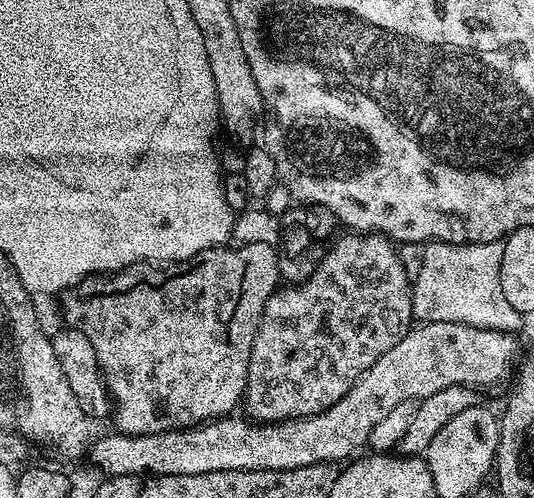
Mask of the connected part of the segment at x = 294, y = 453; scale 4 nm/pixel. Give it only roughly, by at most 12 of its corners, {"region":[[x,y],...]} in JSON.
{"region":[[413,325],[313,418],[248,421],[244,462],[343,463],[397,404],[502,377],[509,333]]}

